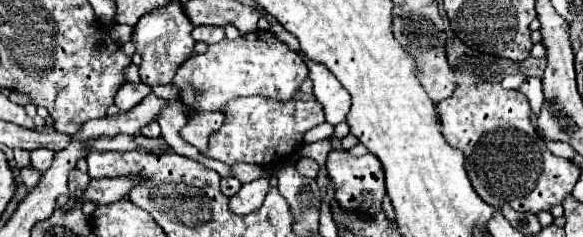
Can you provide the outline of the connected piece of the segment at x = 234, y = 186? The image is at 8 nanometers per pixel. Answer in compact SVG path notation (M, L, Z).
M232 176L222 178L222 192L224 192L226 196L234 196L234 194L240 190L240 186L242 186L242 182L240 182L238 178L232 178Z

